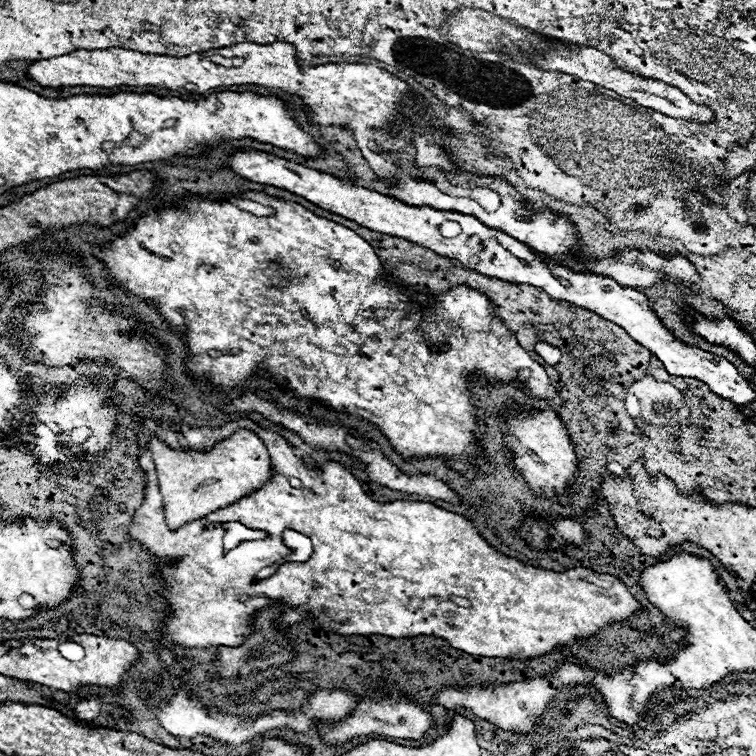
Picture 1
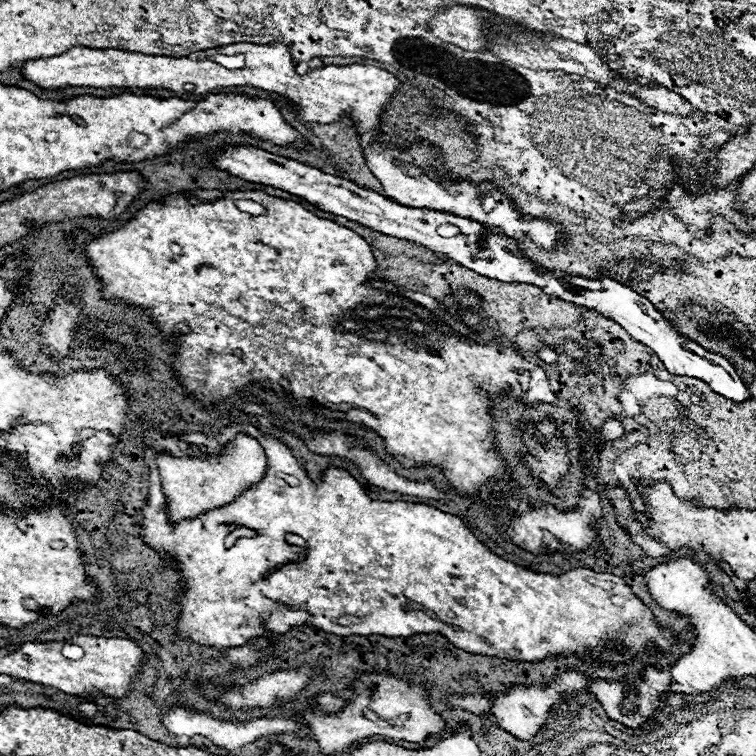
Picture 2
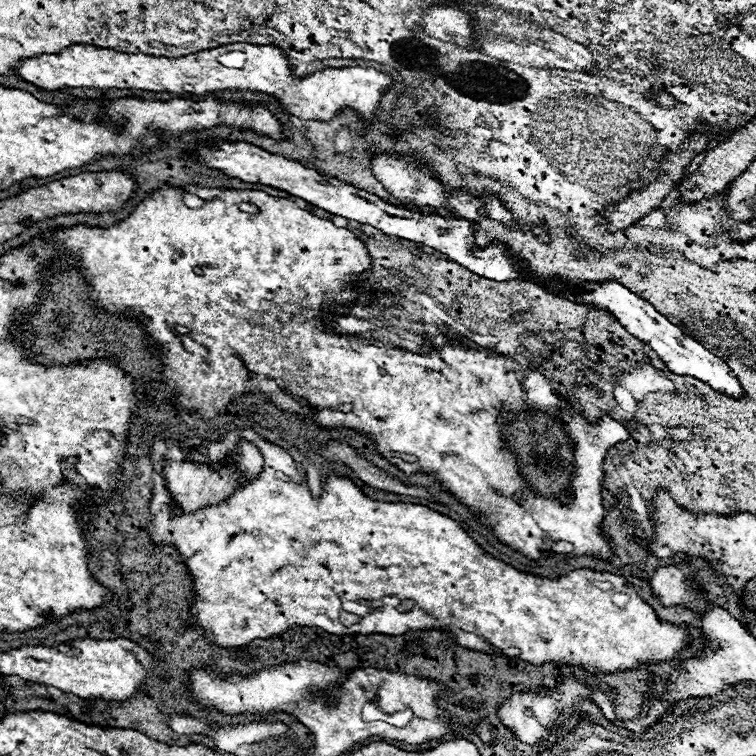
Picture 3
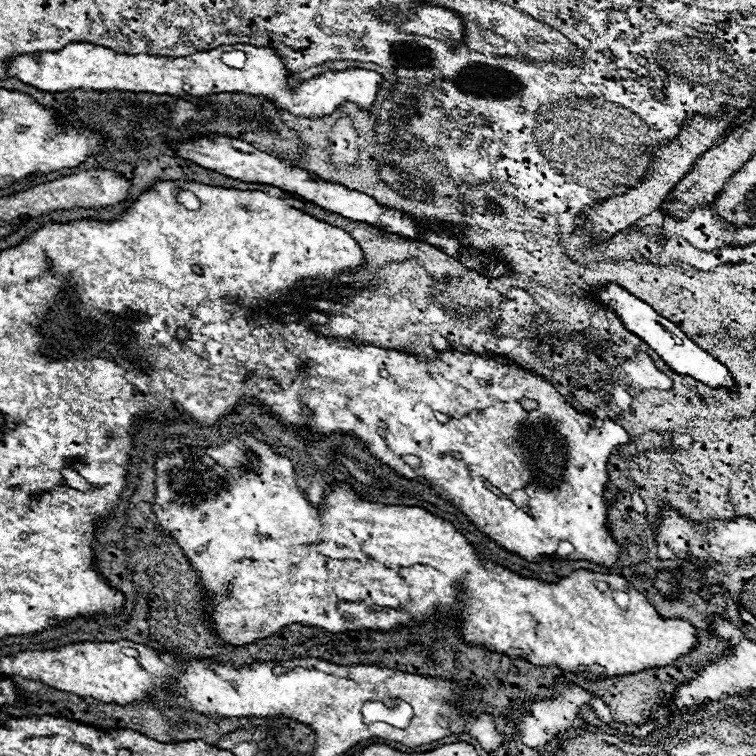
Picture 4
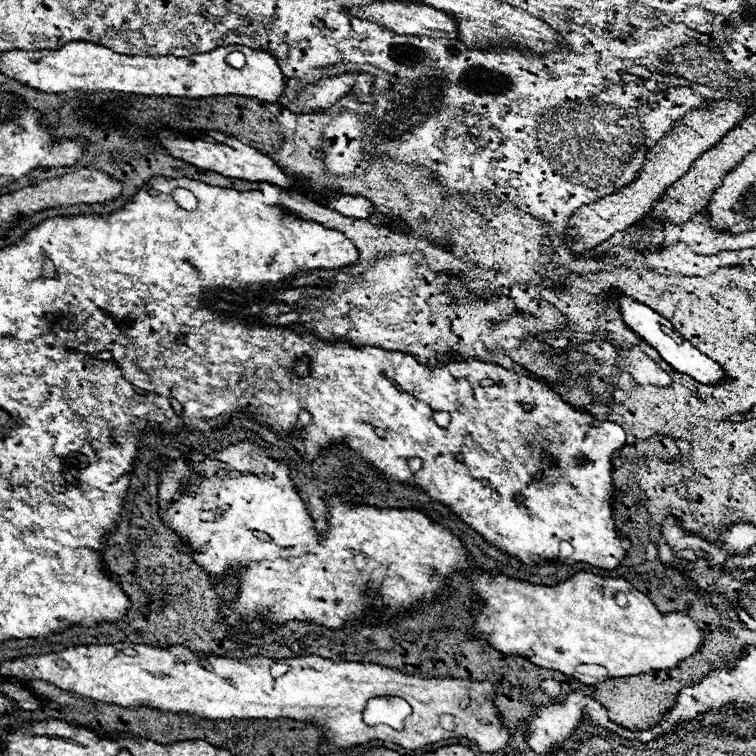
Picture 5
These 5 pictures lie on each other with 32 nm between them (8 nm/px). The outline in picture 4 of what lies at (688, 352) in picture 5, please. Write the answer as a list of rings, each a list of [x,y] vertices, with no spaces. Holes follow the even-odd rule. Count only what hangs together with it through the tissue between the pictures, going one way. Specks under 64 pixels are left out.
[[[608,284],[604,288],[598,288],[594,294],[590,294],[596,302],[608,306],[610,310],[616,312],[616,316],[622,320],[622,324],[626,326],[628,332],[632,332],[634,336],[638,336],[642,342],[646,342],[666,364],[672,372],[676,374],[688,374],[712,388],[734,388],[734,378],[728,372],[728,368],[724,364],[720,364],[720,360],[716,360],[712,354],[704,352],[698,344],[694,344],[678,326],[674,326],[670,320],[666,320],[664,316],[660,316],[650,304],[642,302],[640,298],[632,296],[630,292],[626,292],[622,286],[618,284]]]

